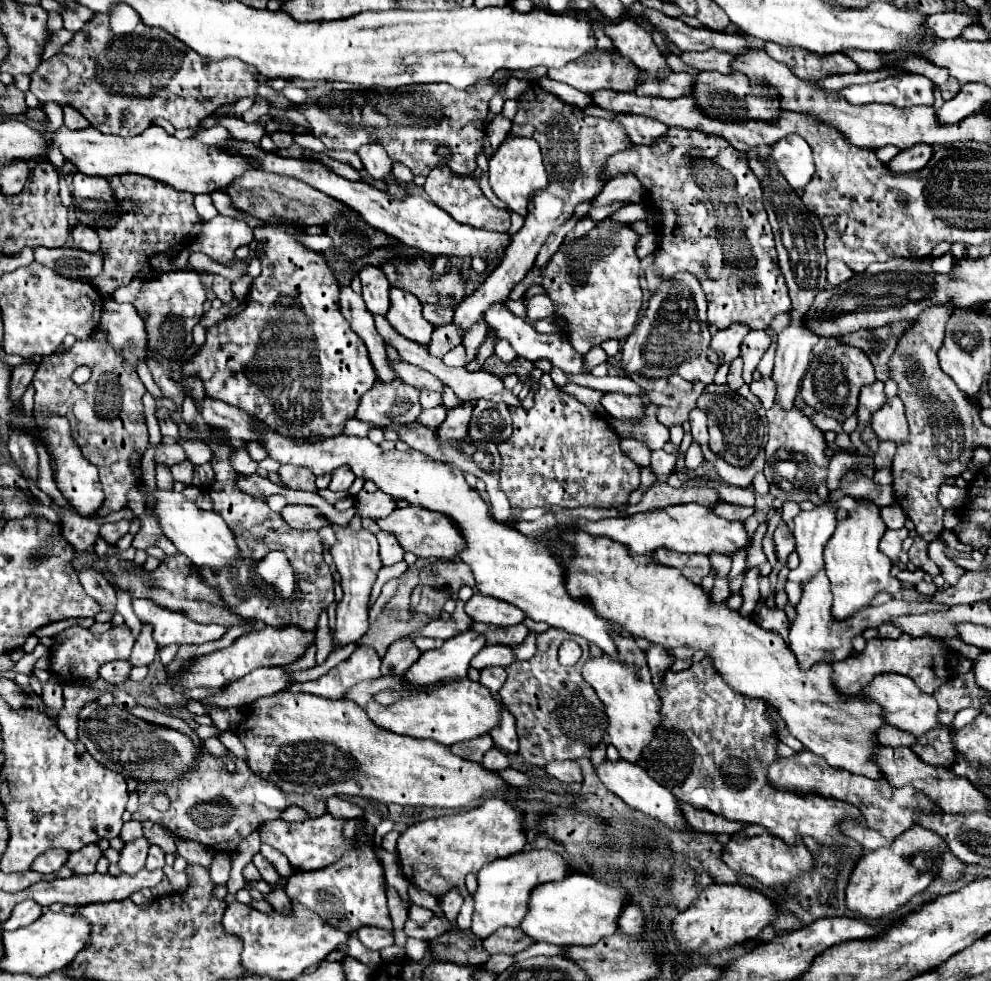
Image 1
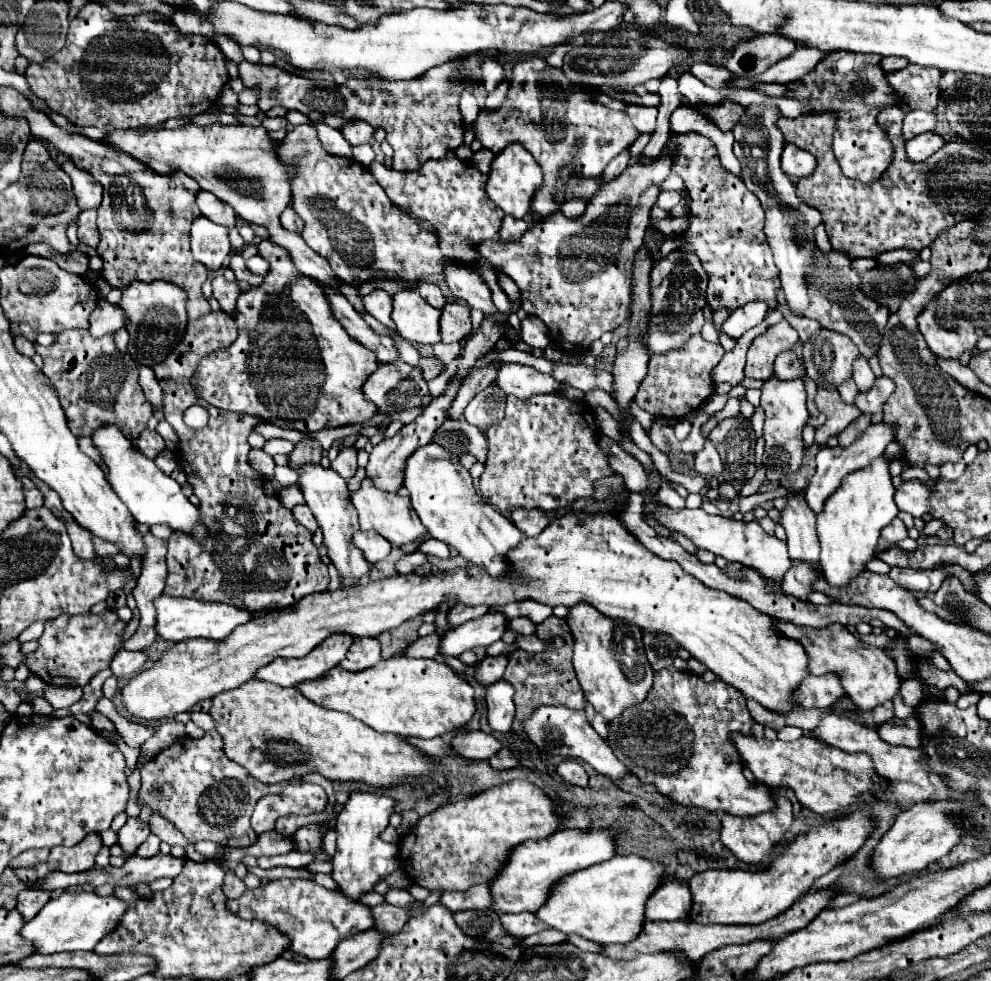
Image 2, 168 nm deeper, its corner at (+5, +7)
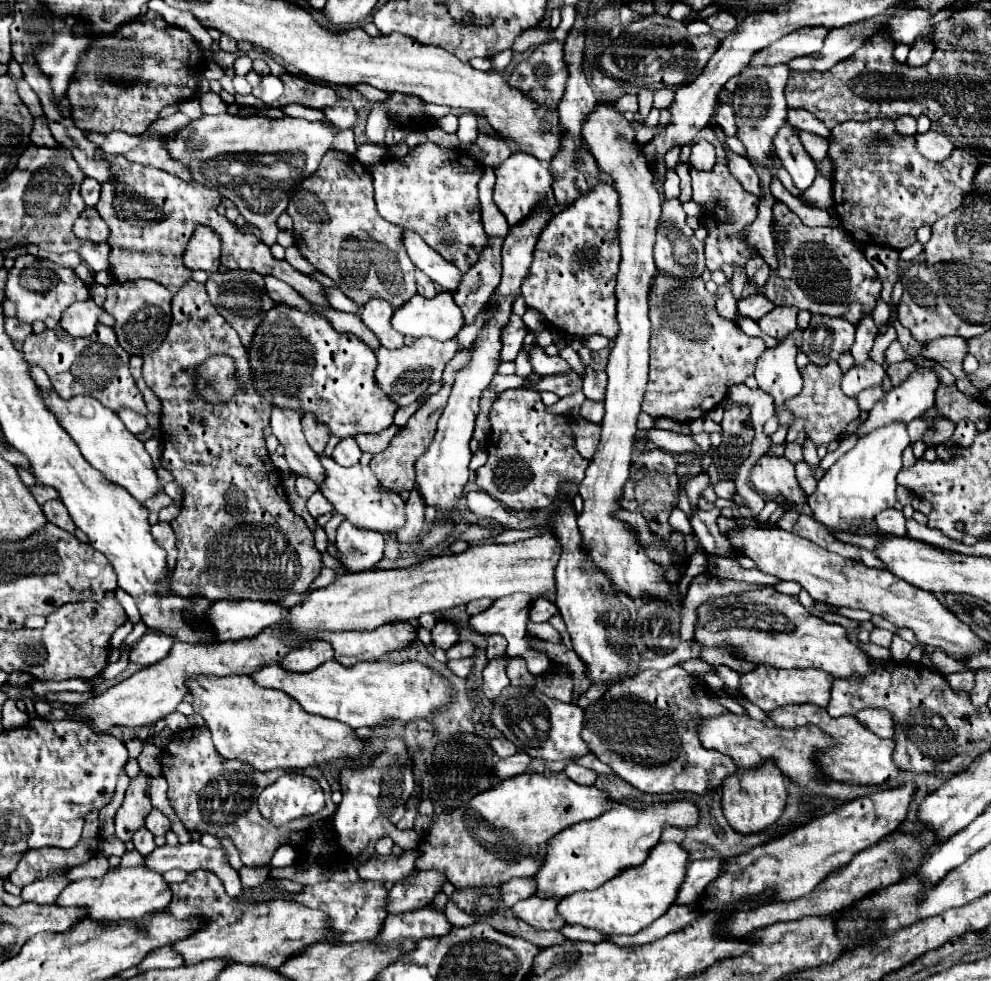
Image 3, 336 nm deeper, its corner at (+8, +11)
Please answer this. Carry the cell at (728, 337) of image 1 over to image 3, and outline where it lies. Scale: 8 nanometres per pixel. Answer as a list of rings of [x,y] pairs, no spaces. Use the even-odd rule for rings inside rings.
[[[749,295],[737,303],[737,313],[743,317],[749,317],[753,321],[759,321],[763,315],[767,315],[775,305],[767,297]]]

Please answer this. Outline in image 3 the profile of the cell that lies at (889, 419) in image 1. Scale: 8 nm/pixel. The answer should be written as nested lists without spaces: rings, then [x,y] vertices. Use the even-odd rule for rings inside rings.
[[[867,361],[865,365],[853,365],[845,375],[843,375],[843,381],[841,381],[841,389],[845,395],[849,397],[857,397],[863,389],[869,389],[869,387],[875,387],[875,385],[881,385],[881,381],[885,379],[885,369],[875,363],[875,361]]]

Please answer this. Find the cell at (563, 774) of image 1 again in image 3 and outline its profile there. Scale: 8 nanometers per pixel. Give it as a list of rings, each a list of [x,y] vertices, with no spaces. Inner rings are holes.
[[[569,763],[565,769],[563,769],[563,773],[571,779],[571,781],[575,781],[575,783],[579,783],[579,785],[593,785],[595,783],[595,779],[597,779],[597,773],[595,771],[591,771],[591,769],[585,769],[585,767],[581,767],[579,763]]]

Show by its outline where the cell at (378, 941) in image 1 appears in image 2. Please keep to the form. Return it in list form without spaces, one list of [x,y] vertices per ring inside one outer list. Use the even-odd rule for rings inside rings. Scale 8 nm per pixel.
[[[382,903],[382,905],[372,907],[372,913],[374,913],[374,919],[376,919],[376,927],[380,931],[386,931],[388,935],[394,935],[412,917],[412,907],[398,907],[398,905]]]

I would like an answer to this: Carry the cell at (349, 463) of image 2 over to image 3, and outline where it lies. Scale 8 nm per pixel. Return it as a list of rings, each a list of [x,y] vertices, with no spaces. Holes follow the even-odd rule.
[[[353,437],[351,439],[341,439],[331,457],[333,457],[333,461],[337,461],[343,467],[351,467],[351,465],[359,463],[361,449],[359,449],[359,445],[355,443]]]

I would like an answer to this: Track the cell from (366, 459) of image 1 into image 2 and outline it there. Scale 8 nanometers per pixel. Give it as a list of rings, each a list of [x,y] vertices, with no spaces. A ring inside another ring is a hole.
[[[438,443],[420,447],[406,463],[404,487],[410,491],[412,507],[434,539],[456,547],[468,563],[486,567],[494,577],[508,571],[506,551],[514,549],[524,535],[512,521],[482,501],[470,473],[460,465],[456,455]]]

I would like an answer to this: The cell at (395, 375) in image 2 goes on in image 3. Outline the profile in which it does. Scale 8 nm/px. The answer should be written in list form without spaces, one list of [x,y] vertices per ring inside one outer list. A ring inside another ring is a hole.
[[[417,339],[411,347],[401,347],[401,349],[393,349],[393,351],[379,347],[379,351],[377,351],[379,365],[375,369],[375,381],[381,387],[381,391],[397,405],[401,405],[401,407],[411,405],[421,393],[427,391],[429,379],[433,381],[433,375],[435,375],[435,381],[441,381],[441,373],[443,373],[447,361],[453,359],[457,349],[459,349],[459,343],[455,343],[455,339],[449,339],[443,343],[439,343],[435,339]]]

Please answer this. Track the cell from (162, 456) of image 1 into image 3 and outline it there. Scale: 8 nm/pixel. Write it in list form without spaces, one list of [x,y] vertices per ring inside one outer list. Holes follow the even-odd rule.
[[[121,409],[121,411],[119,411],[119,417],[121,417],[121,421],[125,423],[125,427],[127,427],[133,435],[139,435],[139,433],[143,433],[143,431],[149,427],[147,421],[145,421],[145,417],[141,417],[141,415],[137,415],[137,413],[129,411],[129,409]]]

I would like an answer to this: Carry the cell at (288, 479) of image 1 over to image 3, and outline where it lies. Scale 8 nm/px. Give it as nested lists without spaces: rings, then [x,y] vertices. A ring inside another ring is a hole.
[[[303,417],[303,433],[305,433],[305,439],[307,439],[307,443],[309,443],[309,447],[317,453],[317,455],[321,455],[323,453],[323,449],[325,449],[325,445],[327,445],[327,441],[329,441],[329,431],[327,431],[327,427],[323,427],[323,425],[319,425],[317,421],[315,421],[315,417]]]

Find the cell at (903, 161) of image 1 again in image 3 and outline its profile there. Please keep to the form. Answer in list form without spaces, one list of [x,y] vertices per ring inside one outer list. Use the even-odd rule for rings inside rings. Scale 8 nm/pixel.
[[[927,131],[927,133],[915,135],[915,147],[923,157],[931,161],[943,161],[955,145],[947,135],[937,133],[937,131]]]

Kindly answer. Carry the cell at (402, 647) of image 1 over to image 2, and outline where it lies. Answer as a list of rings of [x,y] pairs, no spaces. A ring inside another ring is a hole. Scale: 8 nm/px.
[[[434,631],[428,637],[420,637],[418,643],[414,647],[410,647],[410,651],[406,651],[406,657],[428,657],[428,659],[434,659],[440,653],[440,641],[442,641],[442,635],[438,631]]]

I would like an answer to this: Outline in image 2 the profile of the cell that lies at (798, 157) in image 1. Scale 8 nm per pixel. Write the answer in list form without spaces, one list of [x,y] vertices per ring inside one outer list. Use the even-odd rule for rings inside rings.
[[[786,143],[784,153],[782,153],[782,171],[790,177],[802,179],[810,177],[816,167],[816,157],[792,143]]]

